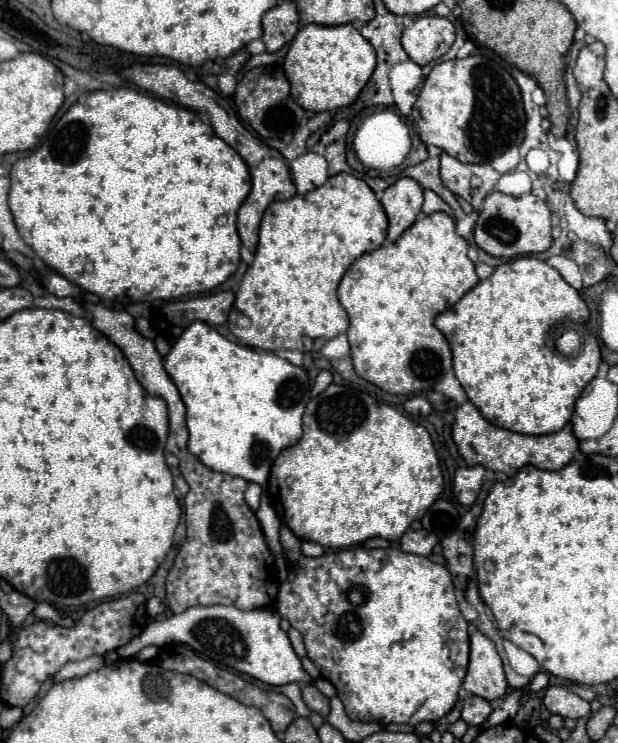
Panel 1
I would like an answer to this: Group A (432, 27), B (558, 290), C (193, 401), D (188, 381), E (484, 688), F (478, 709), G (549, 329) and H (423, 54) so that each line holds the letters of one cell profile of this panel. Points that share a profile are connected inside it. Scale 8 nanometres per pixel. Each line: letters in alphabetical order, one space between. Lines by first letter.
A H
B G
C D
E
F

